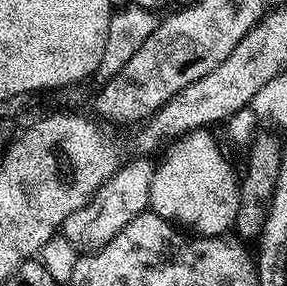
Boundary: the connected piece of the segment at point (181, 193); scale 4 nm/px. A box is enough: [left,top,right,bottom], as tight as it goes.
[148,129,240,236]

